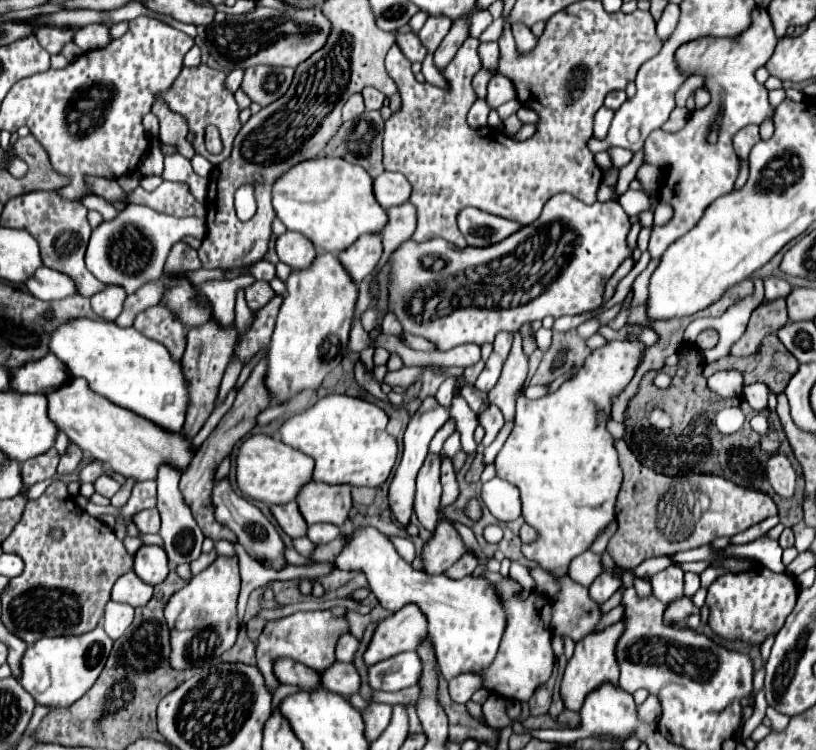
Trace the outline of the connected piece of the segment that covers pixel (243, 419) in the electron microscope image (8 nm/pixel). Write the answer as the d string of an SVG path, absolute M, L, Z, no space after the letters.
M262 359L262 361L254 367L254 371L252 371L252 375L248 377L248 381L238 389L238 395L236 395L236 401L234 401L232 409L222 417L222 421L218 423L218 427L216 427L216 429L210 433L210 437L200 445L196 457L192 459L190 467L186 469L186 473L182 473L182 479L180 479L180 493L182 493L184 501L186 501L186 505L190 505L192 515L194 515L198 527L202 529L202 533L204 533L206 537L210 537L212 541L218 541L218 539L236 541L234 533L232 533L228 527L224 527L224 525L220 525L220 523L214 521L214 513L212 513L212 507L210 507L210 505L212 505L212 503L210 503L210 489L212 489L214 469L216 469L216 467L220 465L220 461L232 451L234 443L236 443L238 439L242 439L242 437L256 425L256 415L258 415L262 409L266 409L266 407L270 405L270 397L268 397L268 393L264 391L264 385L262 385L264 373L266 373L266 359Z

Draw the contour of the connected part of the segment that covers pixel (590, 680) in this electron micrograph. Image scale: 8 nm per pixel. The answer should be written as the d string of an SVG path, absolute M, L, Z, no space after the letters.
M618 621L614 625L610 625L610 629L602 629L598 633L588 633L584 639L576 641L576 649L572 659L568 661L564 679L562 679L562 699L564 699L564 707L572 709L572 711L580 711L584 697L594 691L596 687L600 687L606 681L612 681L614 685L618 683L618 661L616 661L616 645L618 645L618 637L622 635L626 627L626 621Z

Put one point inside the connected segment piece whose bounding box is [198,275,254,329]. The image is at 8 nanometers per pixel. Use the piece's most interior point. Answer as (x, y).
(221, 293)

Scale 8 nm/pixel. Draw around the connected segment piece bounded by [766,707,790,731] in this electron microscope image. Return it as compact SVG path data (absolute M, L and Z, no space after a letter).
M772 707L766 709L766 717L772 721L772 729L774 729L774 731L782 731L782 729L786 729L786 725L790 723L790 717L776 713Z

